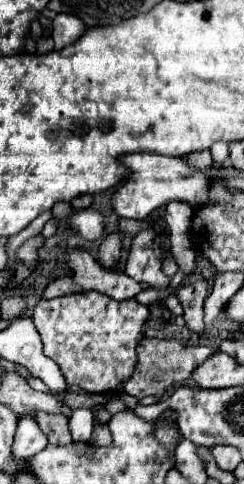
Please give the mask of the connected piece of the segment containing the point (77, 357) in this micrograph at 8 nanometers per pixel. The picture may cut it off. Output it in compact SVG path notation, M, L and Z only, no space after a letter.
M87 291L87 293L59 297L51 301L41 299L33 309L33 323L37 333L41 335L43 353L59 365L67 387L79 387L87 393L105 393L105 391L115 393L115 391L121 391L123 383L129 381L133 375L133 369L137 365L137 347L145 337L143 323L147 315L149 315L149 309L137 303L135 299L115 301L103 293Z

